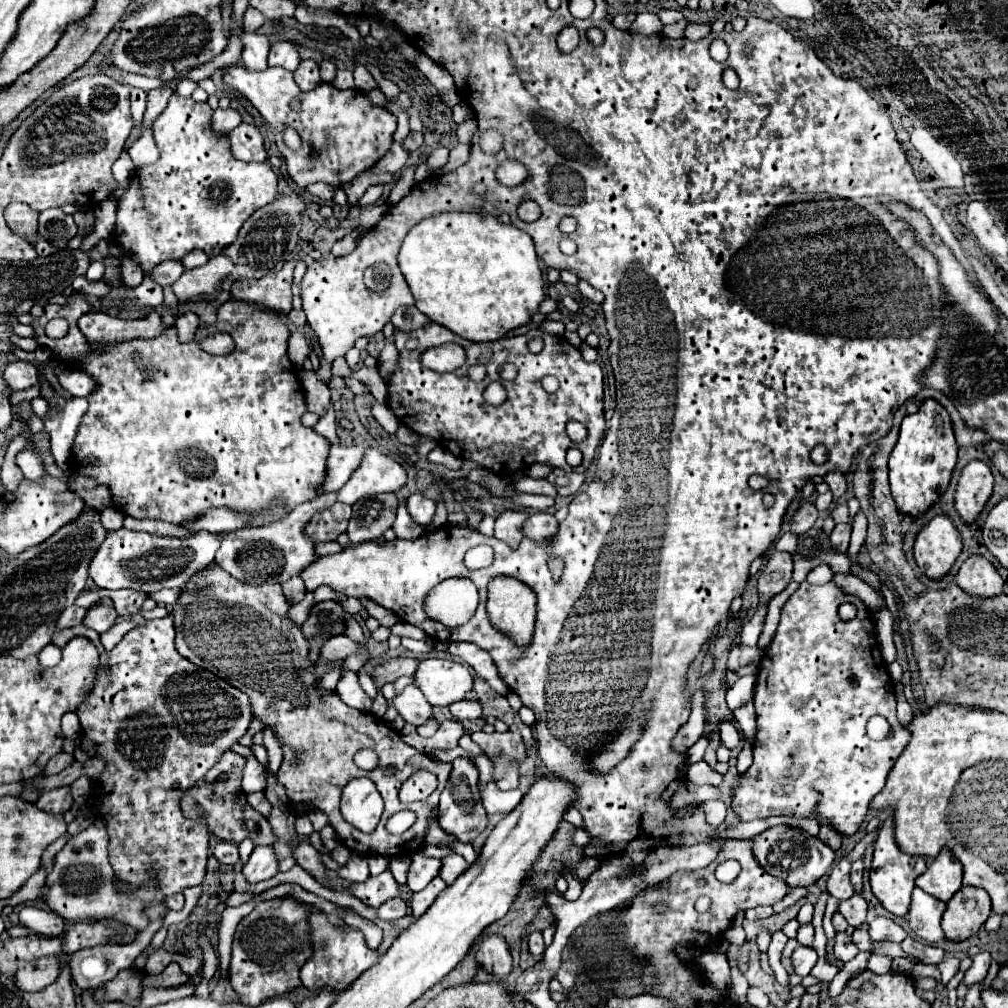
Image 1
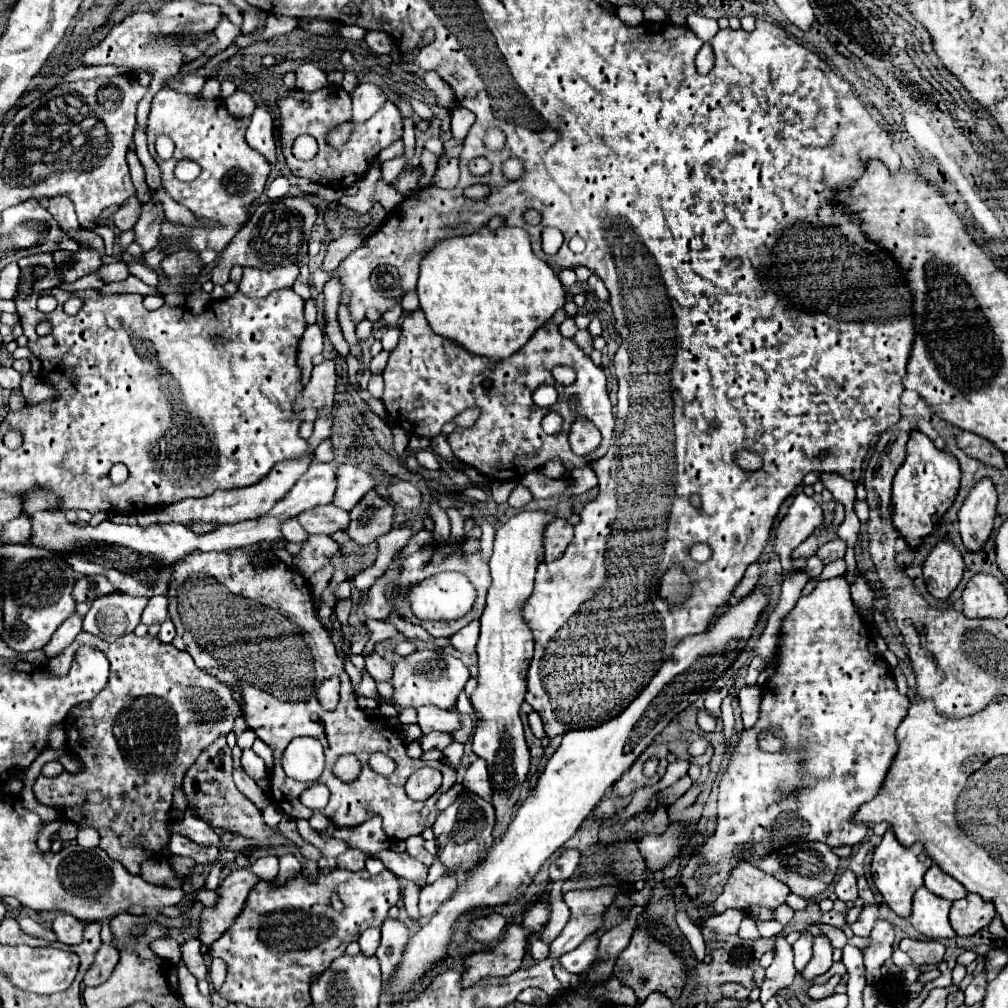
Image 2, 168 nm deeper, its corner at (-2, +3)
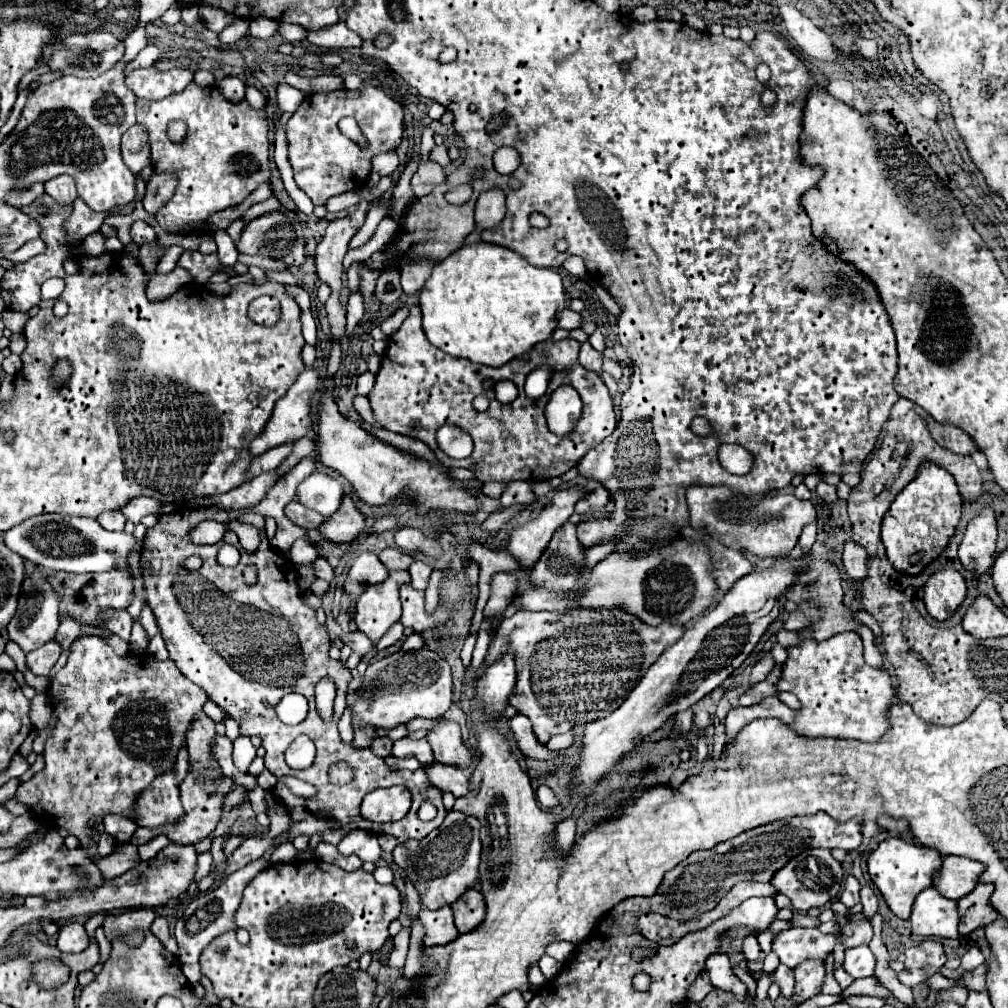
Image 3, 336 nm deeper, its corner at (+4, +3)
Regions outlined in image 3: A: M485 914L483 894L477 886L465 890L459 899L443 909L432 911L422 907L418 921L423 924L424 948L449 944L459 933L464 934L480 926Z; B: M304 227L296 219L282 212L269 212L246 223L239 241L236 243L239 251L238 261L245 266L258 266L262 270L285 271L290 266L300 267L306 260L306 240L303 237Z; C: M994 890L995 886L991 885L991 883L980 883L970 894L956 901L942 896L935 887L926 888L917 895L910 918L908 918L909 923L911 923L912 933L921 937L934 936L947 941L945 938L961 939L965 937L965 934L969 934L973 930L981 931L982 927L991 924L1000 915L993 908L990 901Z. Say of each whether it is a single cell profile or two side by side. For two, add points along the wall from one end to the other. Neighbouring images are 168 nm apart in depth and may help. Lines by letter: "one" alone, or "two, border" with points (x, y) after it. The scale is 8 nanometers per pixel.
A: two, border (450, 906), (454, 925), (460, 932)
B: two, border (240, 253), (266, 254), (275, 259), (282, 260), (288, 266)
C: two, border (957, 901), (957, 911), (959, 914), (957, 928), (962, 936)

